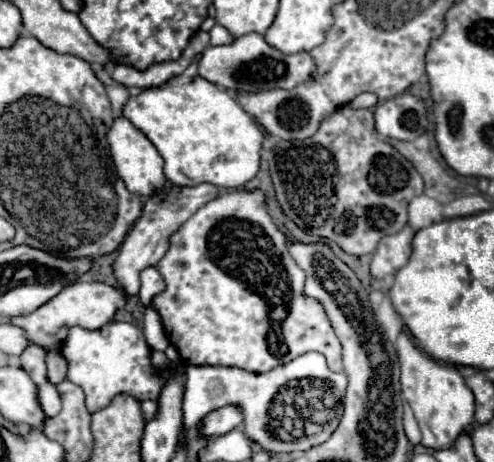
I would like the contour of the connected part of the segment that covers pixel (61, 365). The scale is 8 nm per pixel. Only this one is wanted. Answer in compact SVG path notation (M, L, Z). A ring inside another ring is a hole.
M49 352L47 370L49 370L49 380L53 384L61 384L65 380L65 376L67 376L67 360L61 356L61 352Z

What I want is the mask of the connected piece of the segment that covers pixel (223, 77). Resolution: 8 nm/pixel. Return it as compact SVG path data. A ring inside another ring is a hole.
M245 34L235 38L231 44L223 46L207 46L199 58L197 74L219 88L227 90L229 94L237 96L243 92L257 94L259 90L273 90L273 88L295 88L297 84L305 82L311 74L315 64L307 52L299 54L283 54L271 44L265 42L261 34Z

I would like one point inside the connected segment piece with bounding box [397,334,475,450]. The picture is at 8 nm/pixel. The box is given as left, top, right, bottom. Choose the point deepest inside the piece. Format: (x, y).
(443, 405)

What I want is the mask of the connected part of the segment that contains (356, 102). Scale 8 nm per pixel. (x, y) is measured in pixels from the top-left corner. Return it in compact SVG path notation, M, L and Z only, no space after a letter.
M359 94L347 106L349 108L373 108L377 102L379 98L375 98L375 94Z

